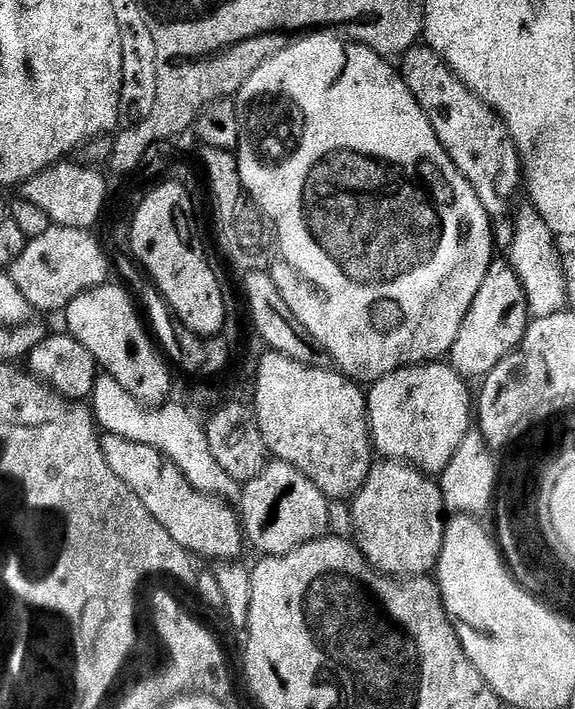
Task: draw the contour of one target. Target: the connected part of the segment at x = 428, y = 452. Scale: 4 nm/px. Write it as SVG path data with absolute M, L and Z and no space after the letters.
M432 366L400 368L388 376L382 376L371 385L368 392L368 428L372 431L372 444L388 462L407 462L417 469L439 473L451 461L457 451L456 427L460 424L460 408L456 405L456 392L440 377Z

